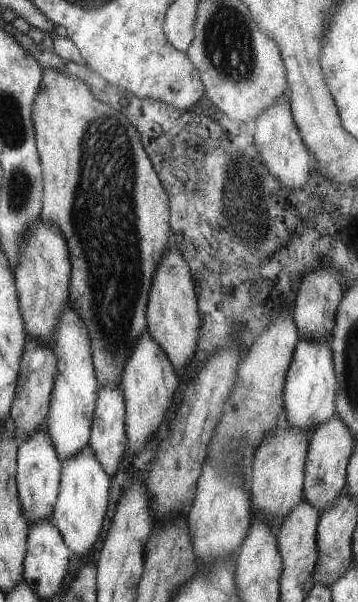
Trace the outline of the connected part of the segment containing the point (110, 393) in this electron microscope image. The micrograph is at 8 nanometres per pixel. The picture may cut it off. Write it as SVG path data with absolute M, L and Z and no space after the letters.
M100 388L97 394L89 446L112 478L126 453L125 399L121 388Z

